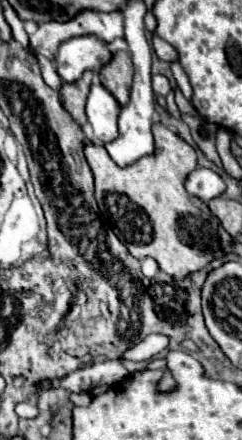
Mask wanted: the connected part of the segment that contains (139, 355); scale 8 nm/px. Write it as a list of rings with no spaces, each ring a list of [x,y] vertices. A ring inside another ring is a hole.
[[[149,334],[145,340],[141,340],[137,346],[133,346],[131,350],[127,350],[125,358],[135,360],[135,362],[143,362],[149,360],[153,356],[157,356],[159,352],[163,352],[169,344],[169,338],[163,334]]]

